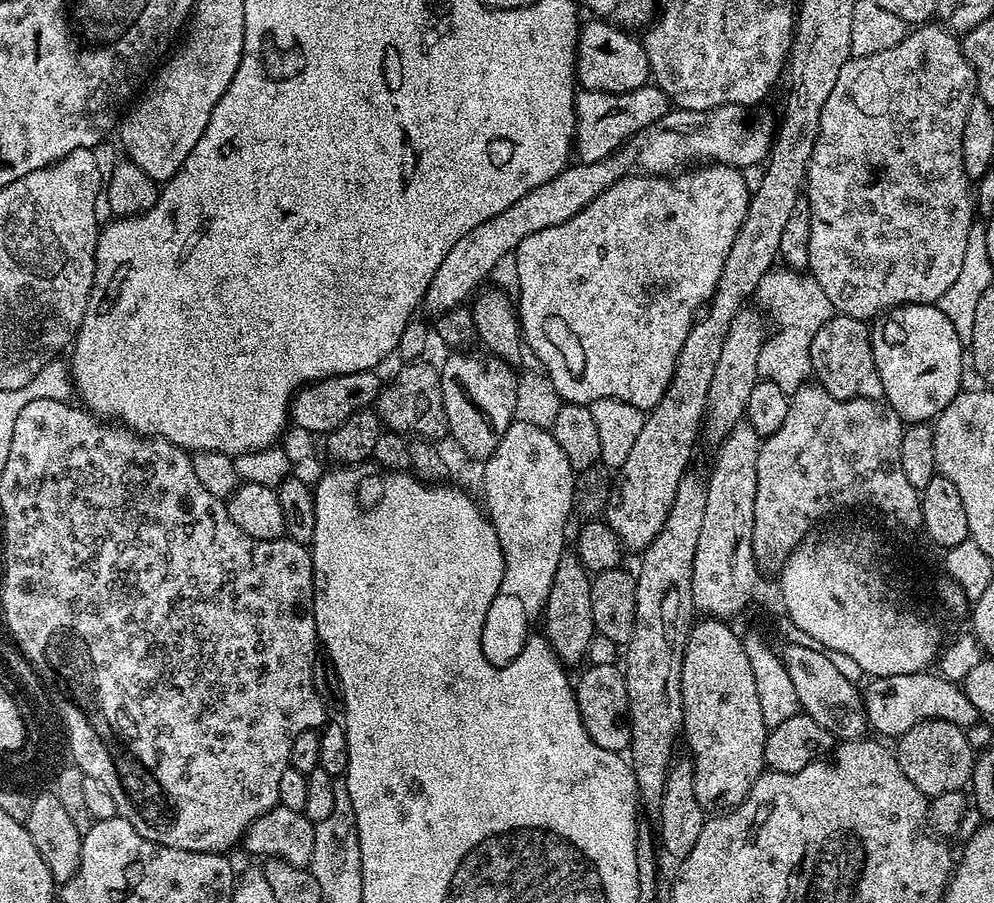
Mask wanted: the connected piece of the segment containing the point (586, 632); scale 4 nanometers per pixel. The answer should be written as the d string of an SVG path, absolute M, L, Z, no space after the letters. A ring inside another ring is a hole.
M575 554L564 555L558 562L558 574L554 574L548 601L542 609L542 632L548 637L548 645L554 650L554 654L565 666L583 661L588 655L590 642L596 635L594 614L590 614L591 589L590 573L583 562Z

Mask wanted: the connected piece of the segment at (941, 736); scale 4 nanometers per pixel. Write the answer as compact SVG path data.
M924 720L895 741L894 755L902 774L918 786L923 796L929 798L947 792L958 792L969 787L972 778L974 747L968 741L969 733L945 720Z

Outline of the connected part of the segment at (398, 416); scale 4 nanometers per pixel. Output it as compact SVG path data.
M408 362L404 369L393 378L392 384L385 383L376 398L374 411L380 417L385 429L412 438L423 438L437 441L448 435L446 410L442 406L442 390L440 389L440 373L428 362Z

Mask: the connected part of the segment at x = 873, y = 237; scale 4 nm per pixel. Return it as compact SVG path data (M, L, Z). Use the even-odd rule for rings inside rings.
M928 22L909 31L904 40L898 42L898 46L890 46L890 50L850 58L842 70L838 70L838 82L834 82L834 90L830 90L826 106L822 106L822 126L808 167L806 207L810 214L810 262L807 271L839 315L868 322L904 304L936 304L958 280L974 223L974 196L970 188L968 192L970 181L962 162L962 126L966 126L966 114L970 114L970 102L974 99L977 99L976 75L970 62L966 62L960 40L947 27L936 22Z

